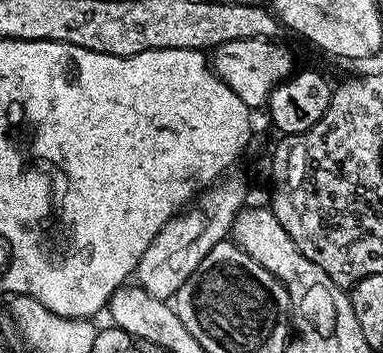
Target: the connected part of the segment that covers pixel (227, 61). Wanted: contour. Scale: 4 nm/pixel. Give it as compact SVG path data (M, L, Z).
M251 38L250 40L230 40L226 44L217 46L210 54L210 68L225 82L249 108L267 107L272 89L279 82L285 82L294 73L292 66L292 50L283 46L283 41L271 38Z

